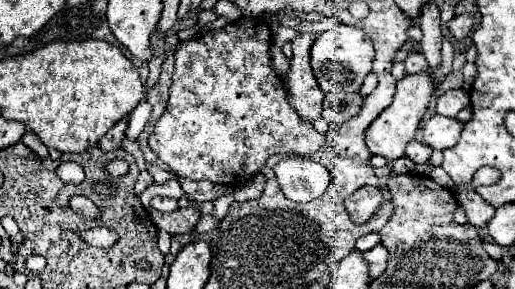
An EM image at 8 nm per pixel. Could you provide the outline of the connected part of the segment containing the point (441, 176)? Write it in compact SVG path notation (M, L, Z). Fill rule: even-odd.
M434 167L430 173L430 178L432 178L438 185L452 189L454 188L454 183L447 172L441 167Z

